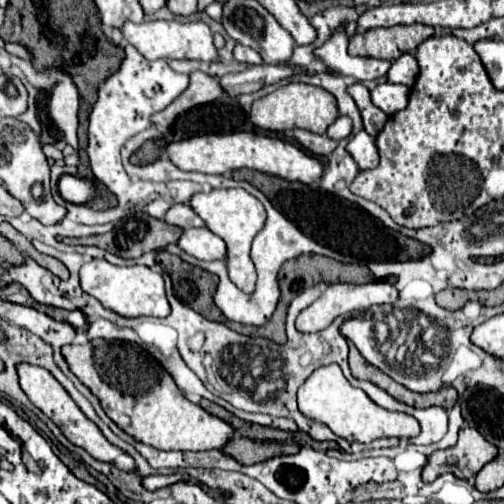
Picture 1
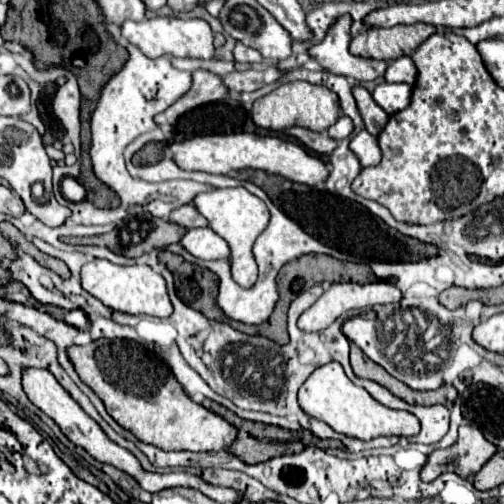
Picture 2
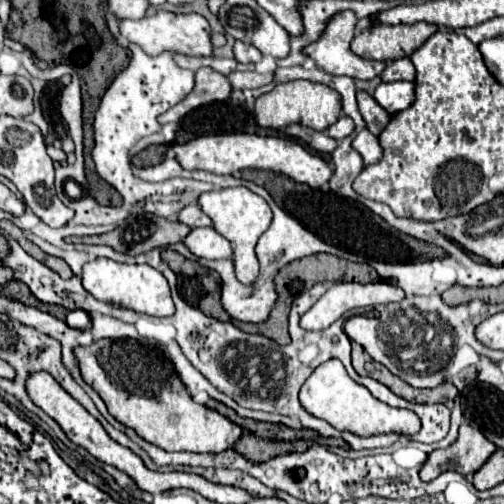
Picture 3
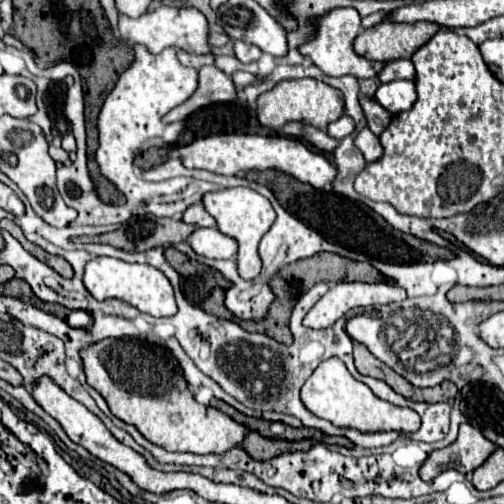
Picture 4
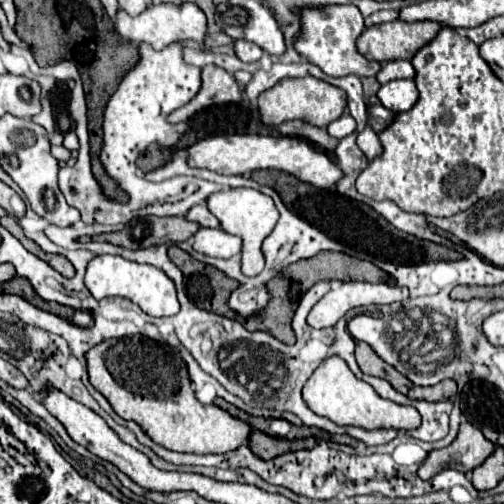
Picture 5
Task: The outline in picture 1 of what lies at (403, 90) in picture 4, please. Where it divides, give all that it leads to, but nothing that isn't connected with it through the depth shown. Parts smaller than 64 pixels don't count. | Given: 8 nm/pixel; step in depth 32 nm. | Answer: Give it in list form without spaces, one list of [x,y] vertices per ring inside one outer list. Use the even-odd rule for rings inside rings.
[[[382,82],[372,90],[372,102],[386,112],[388,116],[404,110],[408,106],[408,96],[410,88],[404,84],[392,84],[392,82]]]

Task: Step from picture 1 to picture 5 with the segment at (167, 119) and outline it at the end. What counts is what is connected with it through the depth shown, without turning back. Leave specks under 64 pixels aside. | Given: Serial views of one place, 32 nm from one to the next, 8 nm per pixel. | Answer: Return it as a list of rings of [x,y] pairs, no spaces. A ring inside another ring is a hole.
[[[210,64],[204,66],[202,70],[202,88],[198,92],[198,96],[188,102],[186,106],[178,108],[176,112],[172,112],[168,116],[170,122],[184,122],[190,120],[196,112],[210,108],[210,106],[220,106],[220,104],[232,104],[232,102],[240,102],[242,100],[242,92],[240,86],[234,78],[234,74],[226,72],[224,68]]]

